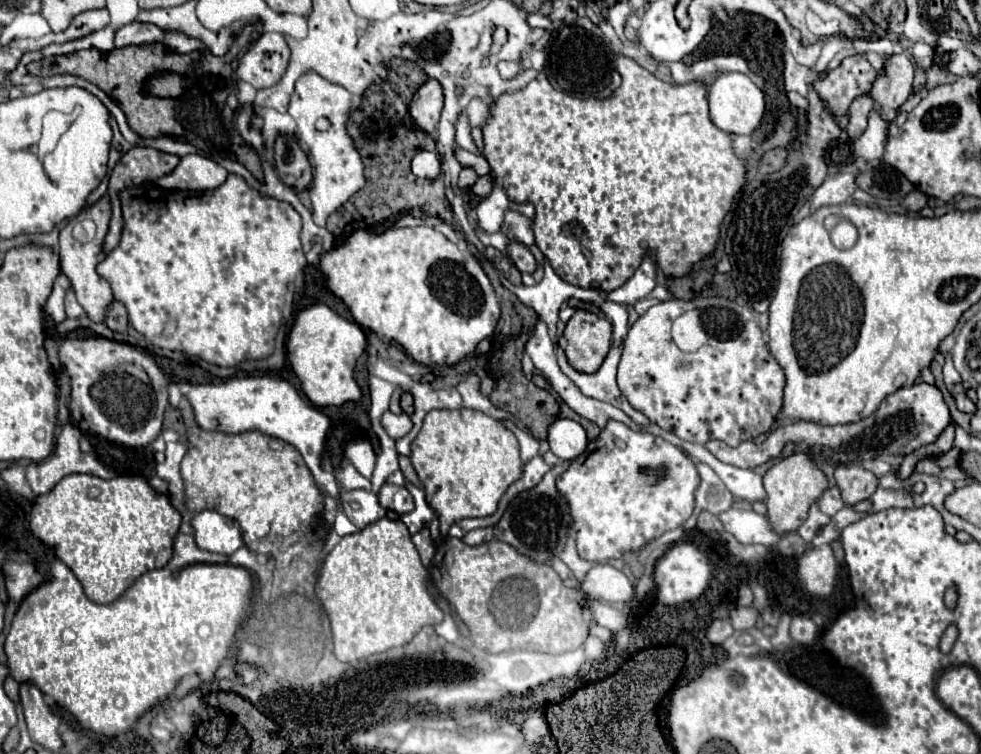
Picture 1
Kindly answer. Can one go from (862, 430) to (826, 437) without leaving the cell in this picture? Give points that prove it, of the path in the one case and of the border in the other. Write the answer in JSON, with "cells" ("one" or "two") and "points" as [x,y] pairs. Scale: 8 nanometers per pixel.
{"cells":"one","points":[[842,432]]}

